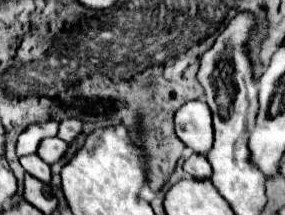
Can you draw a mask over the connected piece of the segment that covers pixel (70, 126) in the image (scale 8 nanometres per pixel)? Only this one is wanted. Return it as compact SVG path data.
M72 119L72 121L62 121L60 123L60 131L58 131L58 137L66 143L72 143L78 135L82 133L82 123Z

